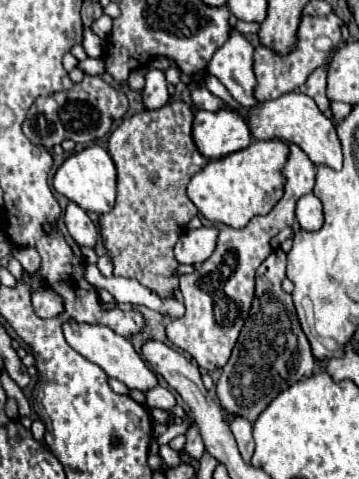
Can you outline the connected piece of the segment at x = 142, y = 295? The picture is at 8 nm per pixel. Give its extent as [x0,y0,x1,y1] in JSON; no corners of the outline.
[85,264,159,312]

